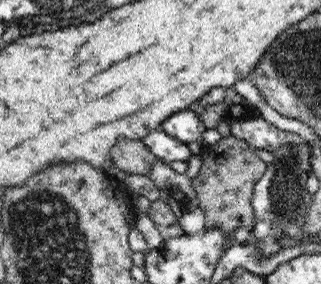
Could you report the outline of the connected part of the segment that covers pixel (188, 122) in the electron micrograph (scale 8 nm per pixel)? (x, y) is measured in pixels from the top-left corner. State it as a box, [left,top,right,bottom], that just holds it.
[161,109,206,147]

